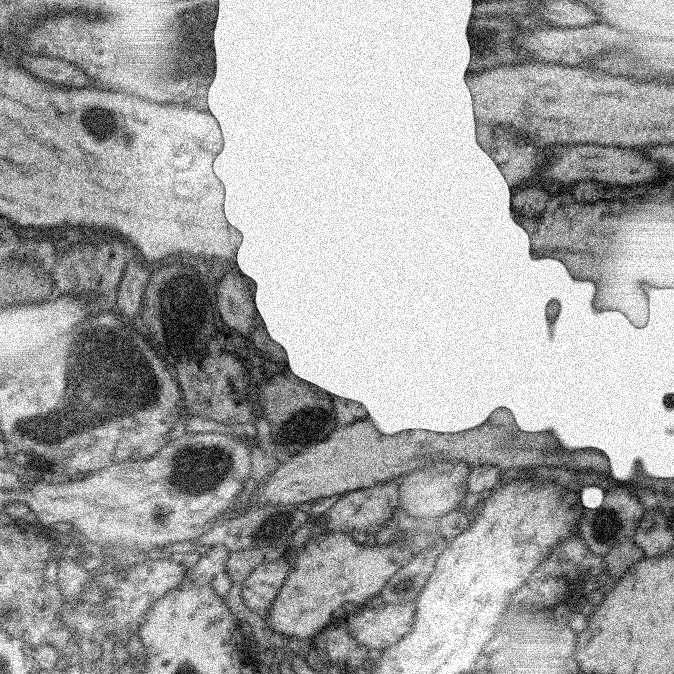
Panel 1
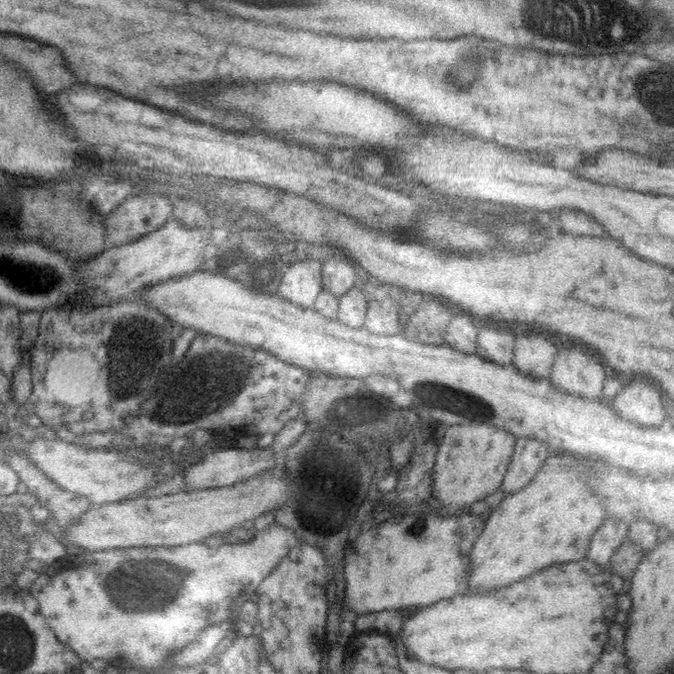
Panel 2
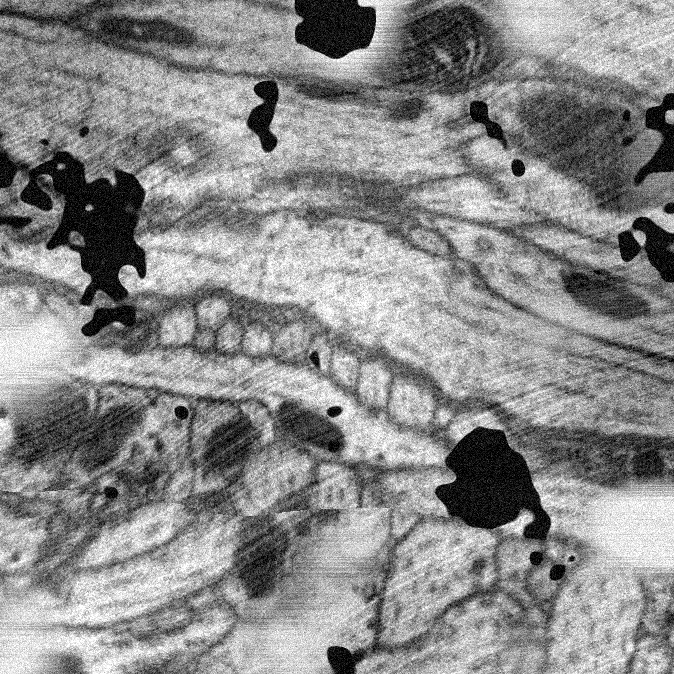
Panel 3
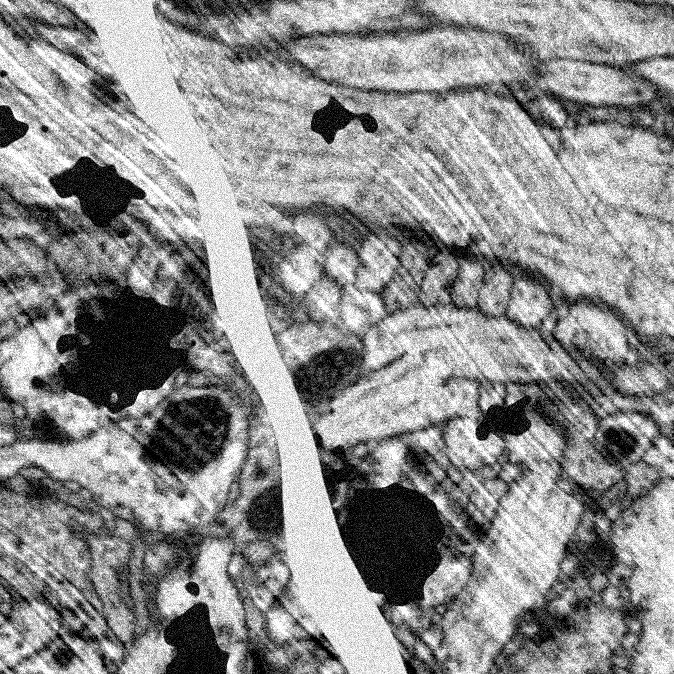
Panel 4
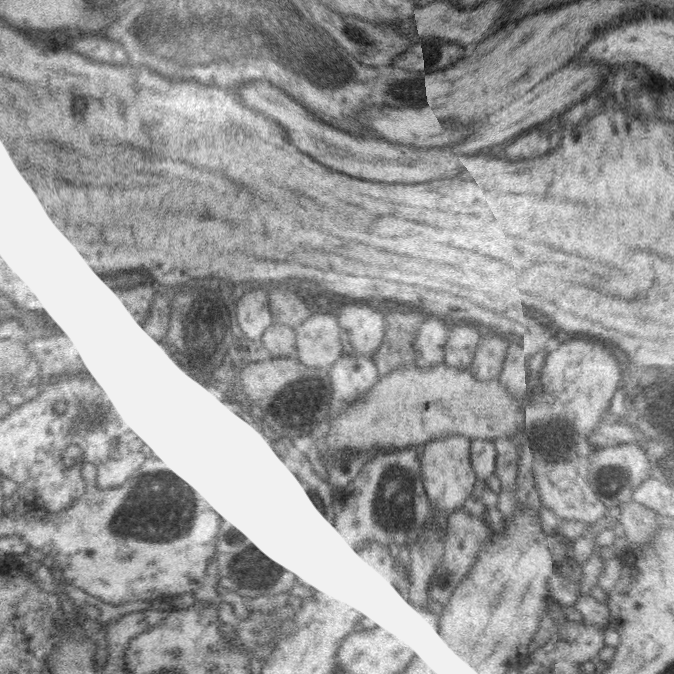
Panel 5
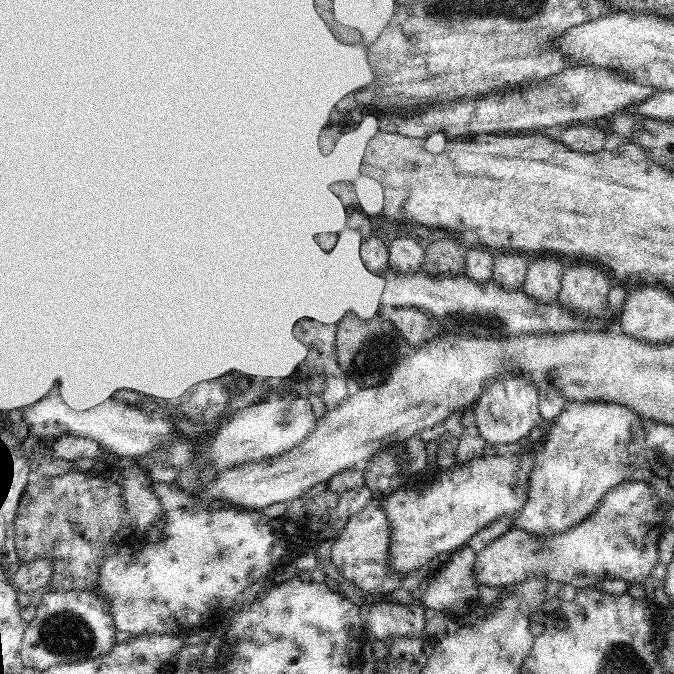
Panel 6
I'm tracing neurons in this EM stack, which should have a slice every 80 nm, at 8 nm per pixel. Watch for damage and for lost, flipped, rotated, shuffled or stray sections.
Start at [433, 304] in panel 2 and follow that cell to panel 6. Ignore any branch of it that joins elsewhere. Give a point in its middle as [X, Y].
[446, 256]

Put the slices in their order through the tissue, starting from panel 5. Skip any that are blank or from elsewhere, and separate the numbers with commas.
5, 4, 1, 6, 3, 2

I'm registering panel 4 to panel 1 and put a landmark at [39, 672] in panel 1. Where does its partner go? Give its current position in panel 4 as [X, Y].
[72, 636]

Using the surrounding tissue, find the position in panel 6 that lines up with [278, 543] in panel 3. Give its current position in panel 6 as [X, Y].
[412, 428]

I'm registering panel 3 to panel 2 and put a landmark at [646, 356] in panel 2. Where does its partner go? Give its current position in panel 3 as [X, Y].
[486, 376]

